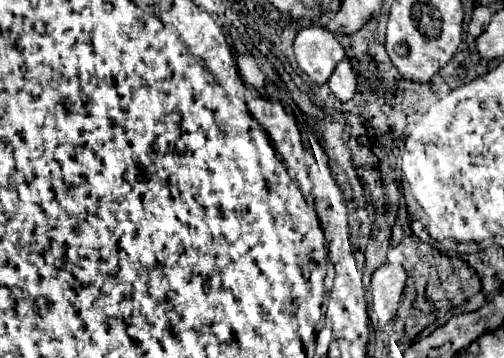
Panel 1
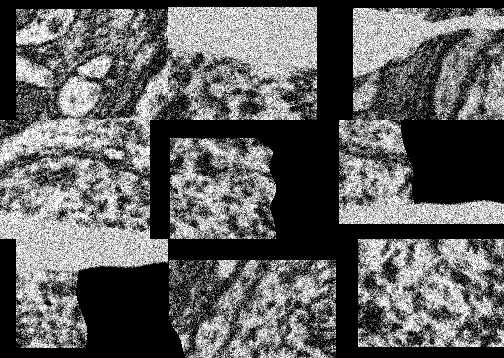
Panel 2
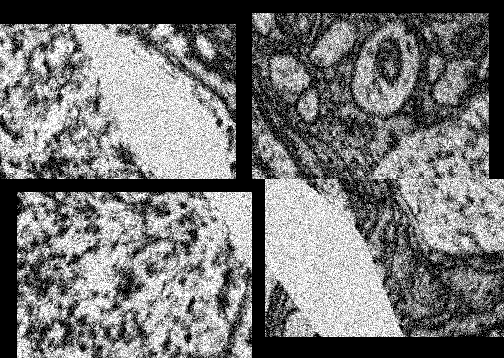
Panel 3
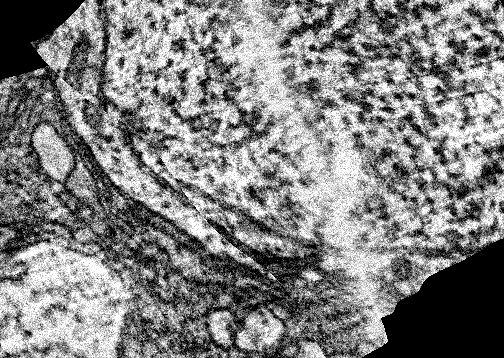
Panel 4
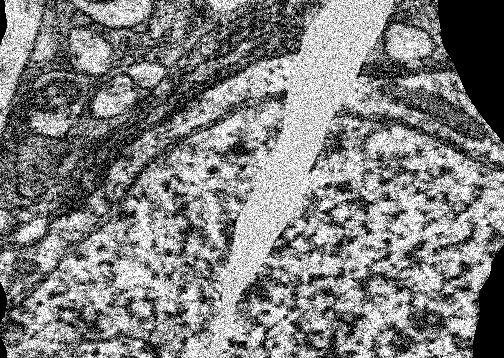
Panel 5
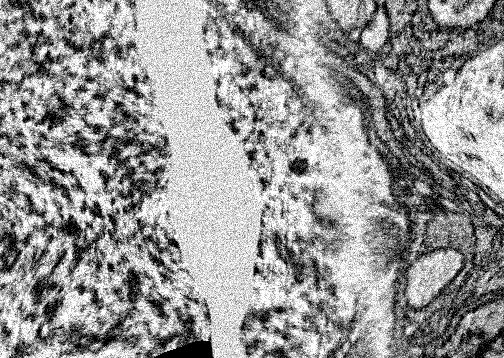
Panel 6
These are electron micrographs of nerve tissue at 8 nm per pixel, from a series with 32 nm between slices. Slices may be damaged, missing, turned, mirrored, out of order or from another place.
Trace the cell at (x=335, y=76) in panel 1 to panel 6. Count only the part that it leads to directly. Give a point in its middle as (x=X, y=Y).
(x=376, y=33)

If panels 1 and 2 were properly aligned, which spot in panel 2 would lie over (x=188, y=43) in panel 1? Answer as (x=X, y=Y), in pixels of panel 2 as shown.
(x=222, y=345)

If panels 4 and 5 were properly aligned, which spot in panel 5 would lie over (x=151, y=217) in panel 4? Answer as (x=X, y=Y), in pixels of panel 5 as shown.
(x=252, y=62)

